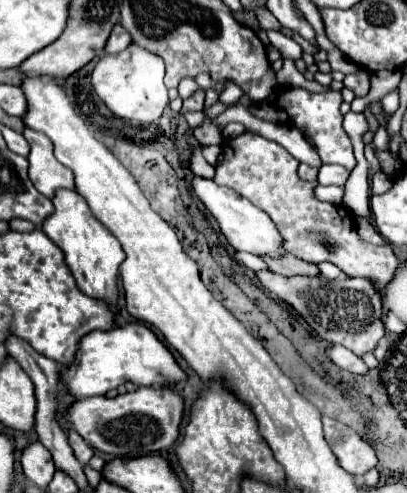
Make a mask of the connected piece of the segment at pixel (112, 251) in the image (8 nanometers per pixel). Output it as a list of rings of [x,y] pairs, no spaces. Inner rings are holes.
[[[57,190],[53,198],[55,212],[43,222],[41,230],[63,250],[67,256],[67,266],[71,268],[77,286],[93,298],[109,300],[111,306],[117,302],[117,276],[119,276],[119,264],[123,262],[125,254],[113,238],[113,234],[93,218],[91,210],[87,208],[87,202],[83,196],[79,196],[75,190]]]

